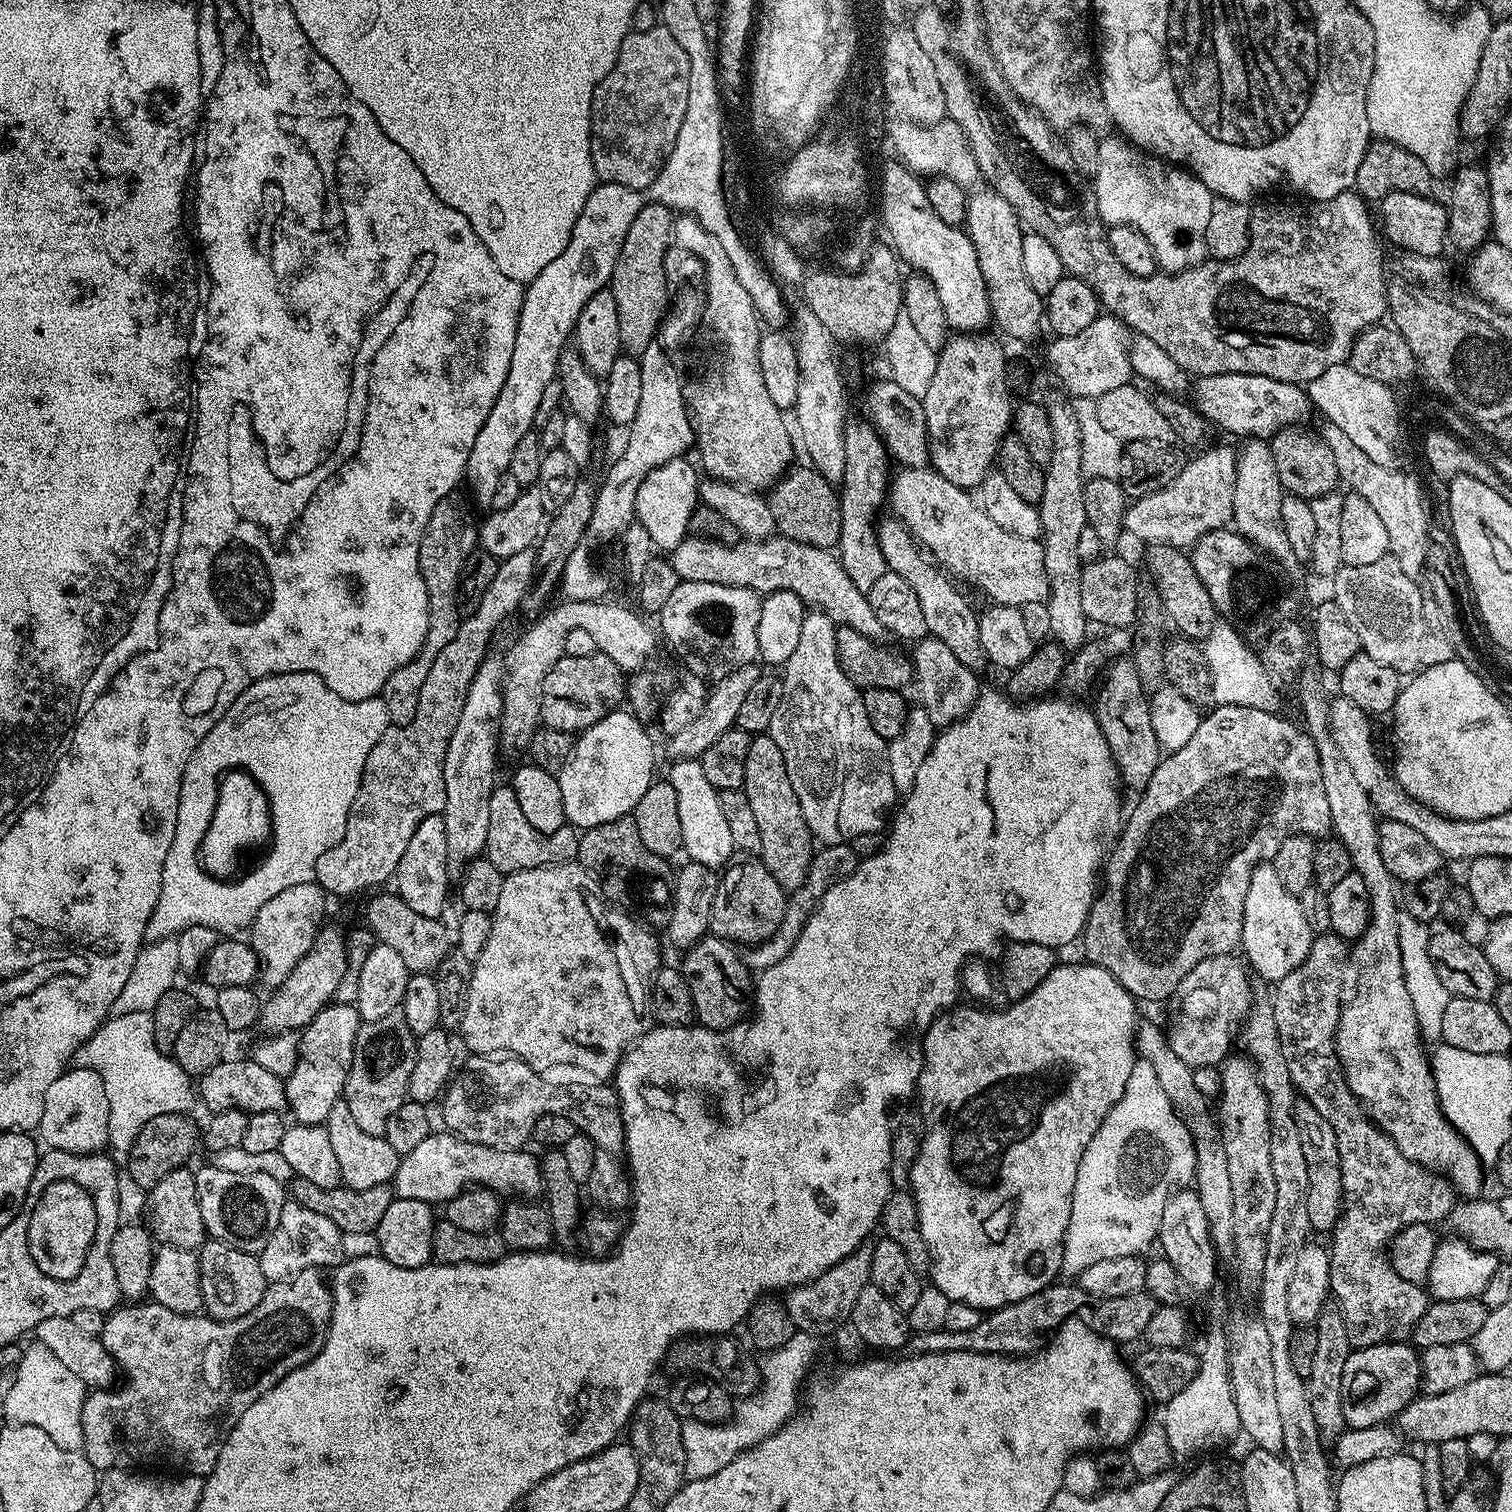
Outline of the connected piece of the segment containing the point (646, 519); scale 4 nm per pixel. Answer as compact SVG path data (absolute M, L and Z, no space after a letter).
M688 458L666 462L650 470L650 474L646 474L646 478L638 486L634 516L649 531L649 536L657 549L673 550L690 535L688 527L690 518L698 507L702 479L697 465L693 461L692 464Z

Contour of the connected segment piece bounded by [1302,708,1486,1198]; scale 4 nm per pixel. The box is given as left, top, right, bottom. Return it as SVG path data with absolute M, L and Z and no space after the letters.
M1308 708L1308 715L1302 718L1303 727L1308 737L1318 750L1322 766L1322 782L1326 790L1326 802L1330 802L1332 827L1335 839L1341 840L1352 859L1352 866L1370 890L1370 922L1364 933L1351 945L1348 959L1344 965L1342 991L1340 994L1340 1017L1336 1027L1336 1053L1340 1059L1340 1068L1344 1071L1346 1082L1356 1099L1364 1106L1365 1112L1372 1117L1376 1127L1381 1128L1415 1164L1443 1174L1448 1183L1461 1197L1476 1198L1481 1195L1480 1187L1484 1184L1485 1165L1480 1163L1476 1151L1468 1145L1467 1140L1456 1131L1440 1109L1439 1096L1436 1093L1435 1078L1432 1074L1429 1053L1424 1053L1425 1045L1421 1041L1419 1027L1416 1025L1413 1003L1410 1002L1403 976L1402 957L1398 944L1398 920L1402 913L1398 907L1397 881L1386 870L1382 854L1378 850L1378 817L1368 800L1366 790L1358 786L1338 742L1334 742L1332 731L1324 716L1316 716L1316 708Z

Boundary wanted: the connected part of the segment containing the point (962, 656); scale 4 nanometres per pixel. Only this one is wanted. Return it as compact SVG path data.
M889 518L889 520L881 519L875 525L876 541L879 543L879 549L882 550L885 567L910 583L910 588L914 590L914 594L918 597L921 604L921 611L925 619L926 628L929 635L935 637L951 649L952 653L962 661L962 664L968 665L970 669L979 669L980 664L984 664L986 657L980 648L980 639L978 638L978 614L973 610L971 604L966 600L965 596L953 585L953 579L946 572L919 548L915 537L909 532L908 528L901 520Z

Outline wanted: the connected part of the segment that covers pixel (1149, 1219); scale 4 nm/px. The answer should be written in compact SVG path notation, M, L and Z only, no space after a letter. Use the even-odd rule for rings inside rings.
M1137 1059L1130 1070L1130 1082L1122 1098L1106 1114L1102 1126L1090 1138L1082 1162L1078 1162L1078 1178L1074 1182L1074 1198L1070 1210L1070 1226L1064 1239L1062 1269L1065 1273L1079 1274L1086 1266L1106 1258L1122 1258L1143 1253L1148 1243L1157 1239L1162 1210L1173 1192L1193 1183L1196 1175L1196 1143L1184 1124L1184 1117L1166 1098L1150 1062Z

